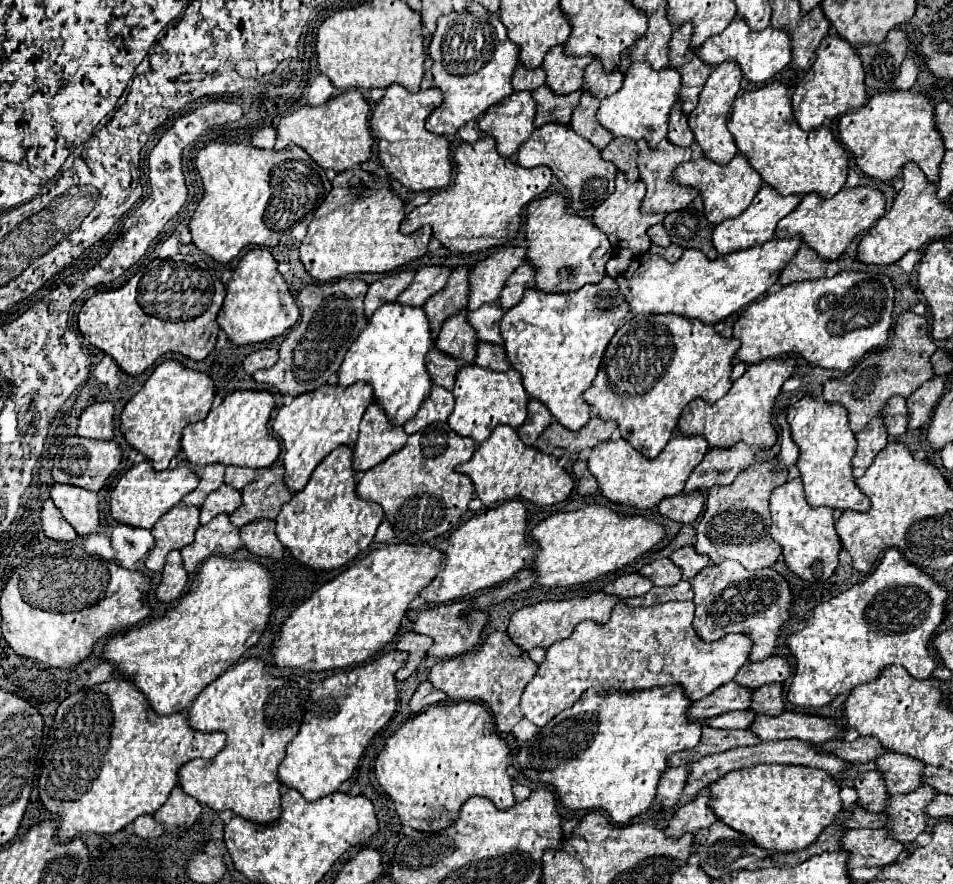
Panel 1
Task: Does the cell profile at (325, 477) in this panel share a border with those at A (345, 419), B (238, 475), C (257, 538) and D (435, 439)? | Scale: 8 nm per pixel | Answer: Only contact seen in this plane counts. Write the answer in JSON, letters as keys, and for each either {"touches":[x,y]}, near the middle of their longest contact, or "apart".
{"A":{"touches":[321,461]},"B":"apart","C":{"touches":[278,537]},"D":{"touches":[366,499]}}

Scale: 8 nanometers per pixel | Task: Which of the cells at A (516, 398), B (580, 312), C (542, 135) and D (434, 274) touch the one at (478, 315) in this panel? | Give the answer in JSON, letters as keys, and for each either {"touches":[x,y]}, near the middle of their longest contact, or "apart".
{"A":"apart","B":{"touches":[500,329]},"C":"apart","D":"apart"}

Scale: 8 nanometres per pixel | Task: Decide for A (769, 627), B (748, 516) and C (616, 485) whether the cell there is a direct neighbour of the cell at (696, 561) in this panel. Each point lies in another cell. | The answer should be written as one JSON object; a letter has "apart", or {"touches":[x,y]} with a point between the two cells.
{"A":{"touches":[699,571]},"B":{"touches":[702,553]},"C":"apart"}

